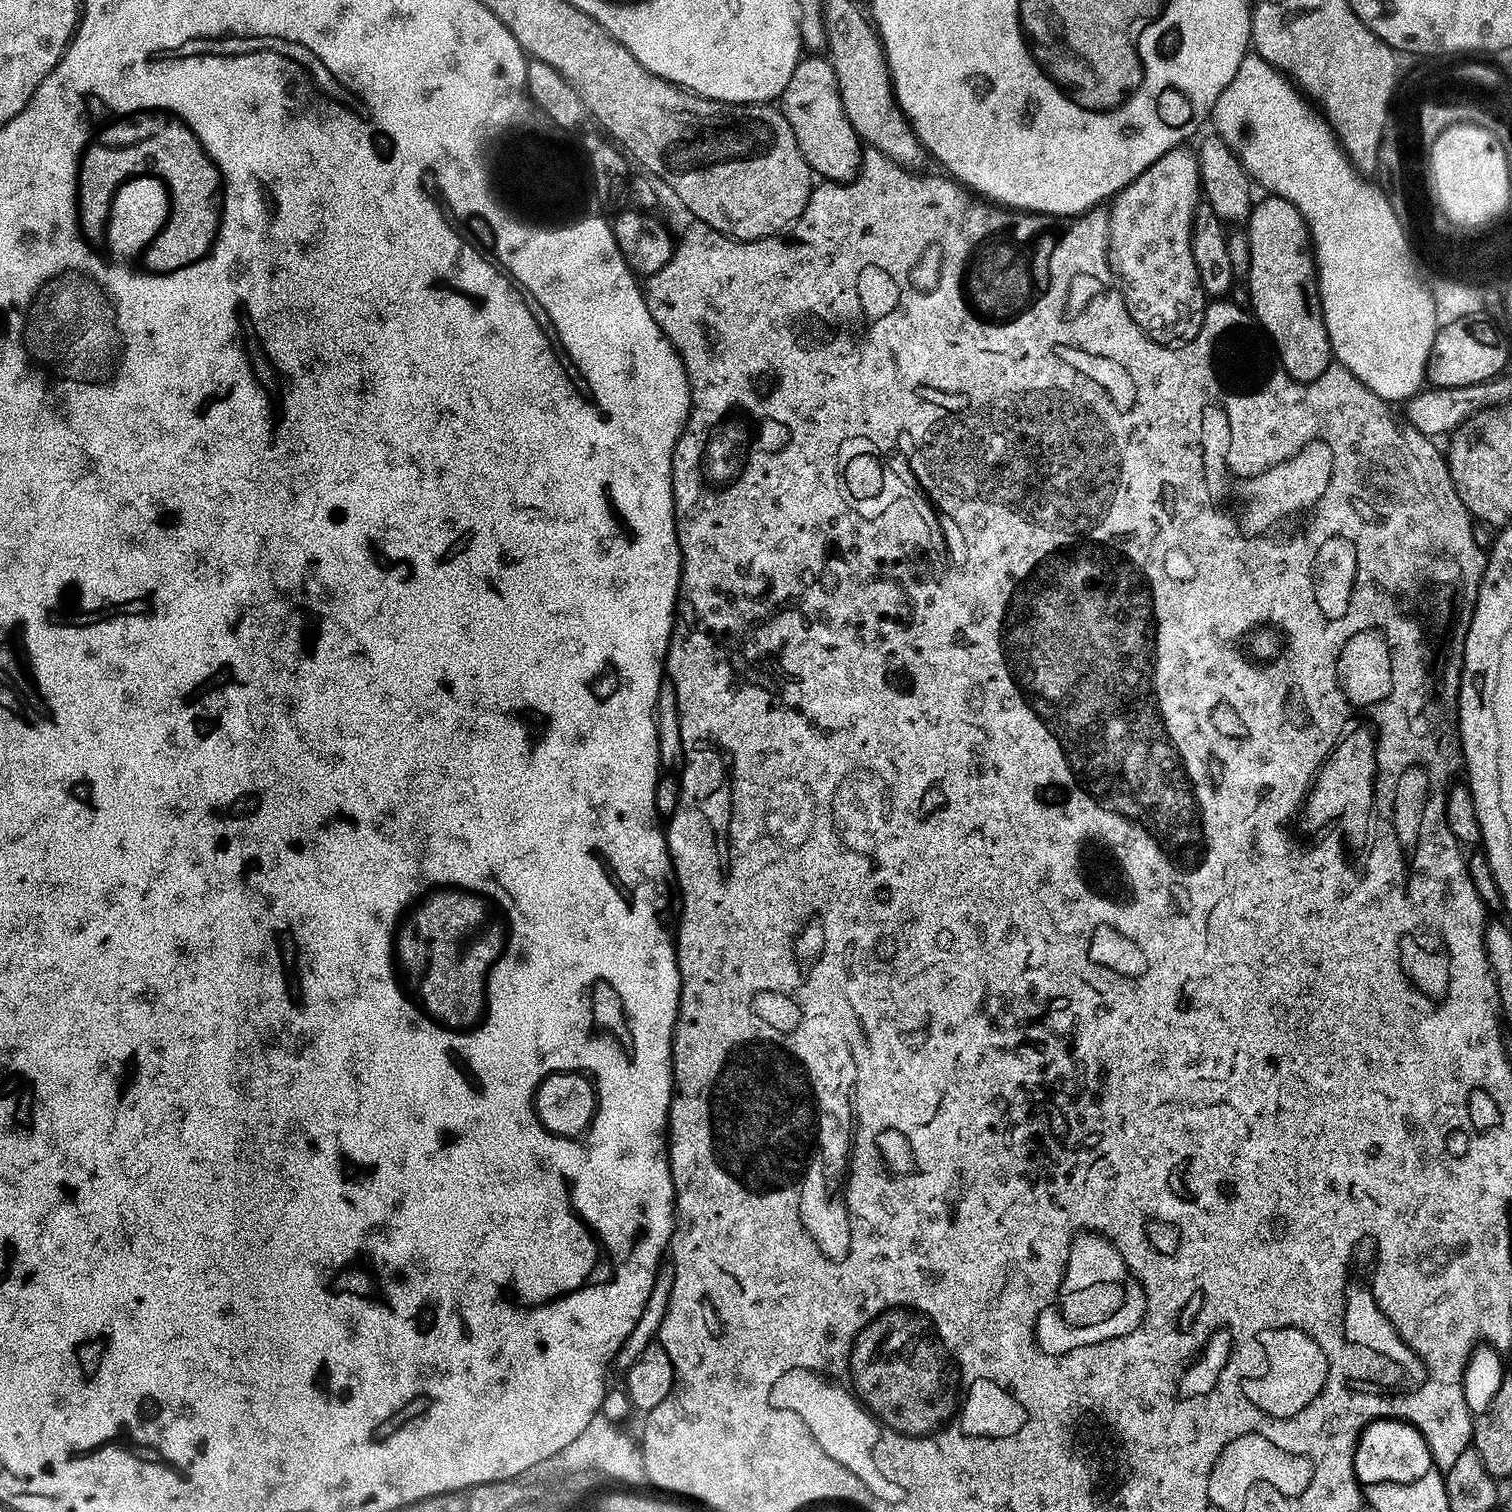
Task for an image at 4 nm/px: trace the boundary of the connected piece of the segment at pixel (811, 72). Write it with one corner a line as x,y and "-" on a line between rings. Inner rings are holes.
808,54
800,59
794,74
790,74
790,82
786,82
782,111
790,122
790,130
794,130
794,138
798,138
798,150
802,150
802,158
806,158
806,162
817,177
843,182
852,179
859,172
862,141
846,114
846,106
838,90
838,78
834,78
832,63
827,58
820,54

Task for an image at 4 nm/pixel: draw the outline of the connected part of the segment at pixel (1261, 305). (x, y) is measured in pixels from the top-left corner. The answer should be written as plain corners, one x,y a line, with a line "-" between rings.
1268,194
1263,198
1265,200
1257,199
1253,203
1246,221
1250,246
1250,272
1246,289
1249,298
1252,299
1250,308
1260,327
1264,329
1264,335
1272,341
1286,374
1290,374
1290,378
1297,380
1299,384
1308,384
1311,380
1317,380
1334,360
1332,343
1322,314
1320,282
1316,278
1316,257
1312,250
1308,227
1298,206
1281,196

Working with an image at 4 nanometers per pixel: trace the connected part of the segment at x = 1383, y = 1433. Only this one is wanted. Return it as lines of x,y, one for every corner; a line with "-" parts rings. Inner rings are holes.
1375,1420
1363,1429
1359,1442
1356,1443
1355,1476
1364,1486
1378,1482
1414,1482
1430,1472
1433,1466
1425,1436
1404,1420

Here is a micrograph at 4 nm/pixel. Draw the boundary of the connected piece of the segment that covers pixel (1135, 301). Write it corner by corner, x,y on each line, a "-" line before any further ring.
1184,146
1172,148
1162,154
1162,158
1146,166
1138,178
1112,197
1108,208
1108,263
1112,265
1112,275
1120,295
1124,297
1126,310
1151,340
1169,346
1196,338
1204,321
1206,307
1206,295
1192,249
1192,224
1202,204
1199,162
1186,149

